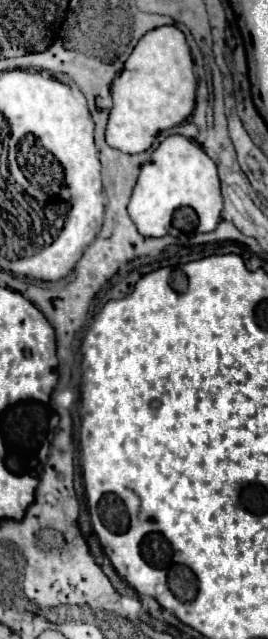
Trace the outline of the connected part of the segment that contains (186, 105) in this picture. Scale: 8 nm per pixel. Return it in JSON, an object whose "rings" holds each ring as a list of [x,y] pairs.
{"rings":[[[174,25],[152,29],[136,45],[124,69],[112,83],[114,107],[106,127],[106,143],[130,155],[146,151],[160,131],[176,127],[190,117],[194,97],[194,63],[184,33]]]}

